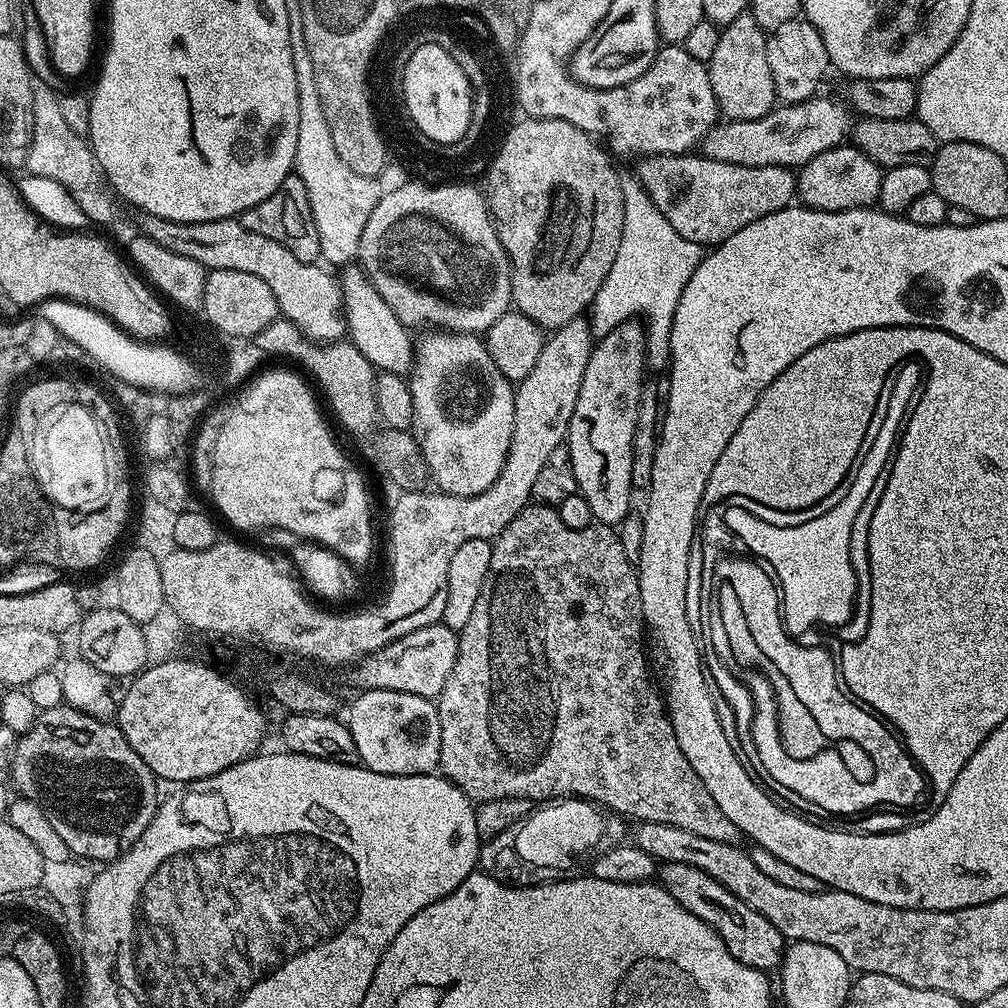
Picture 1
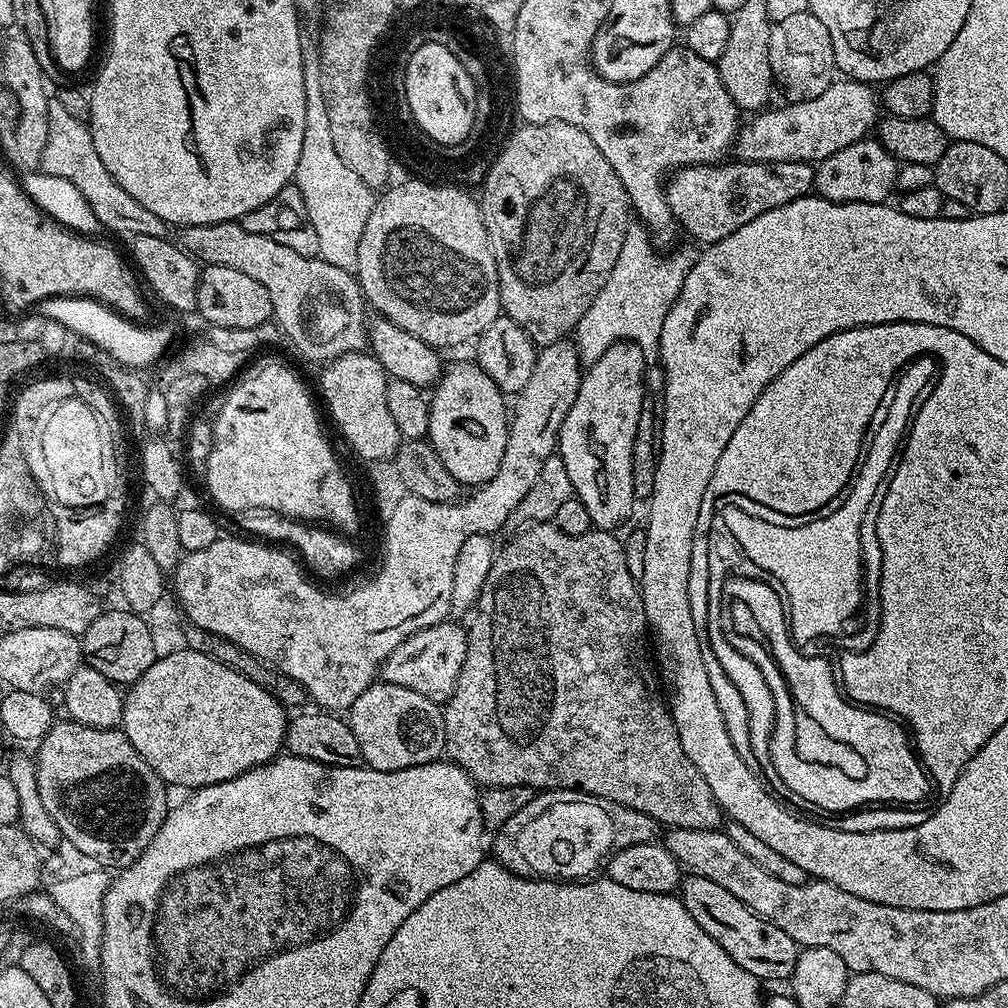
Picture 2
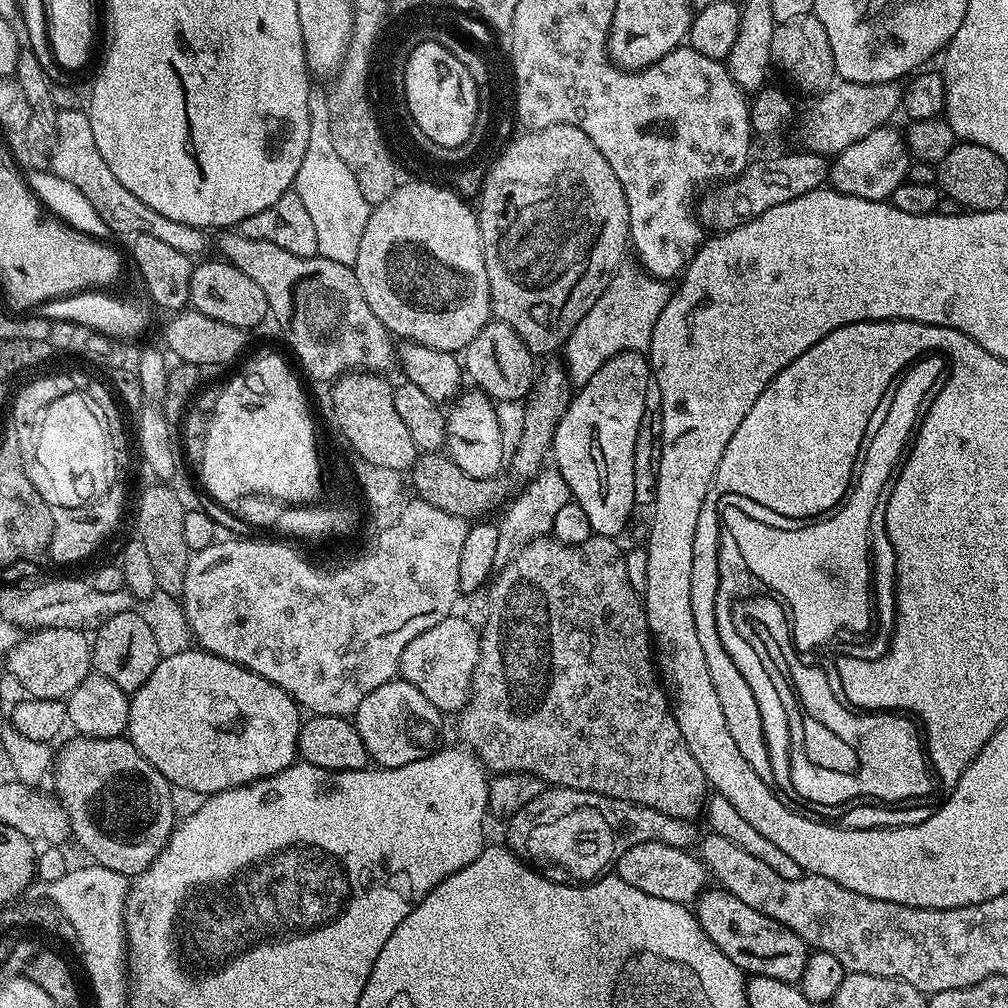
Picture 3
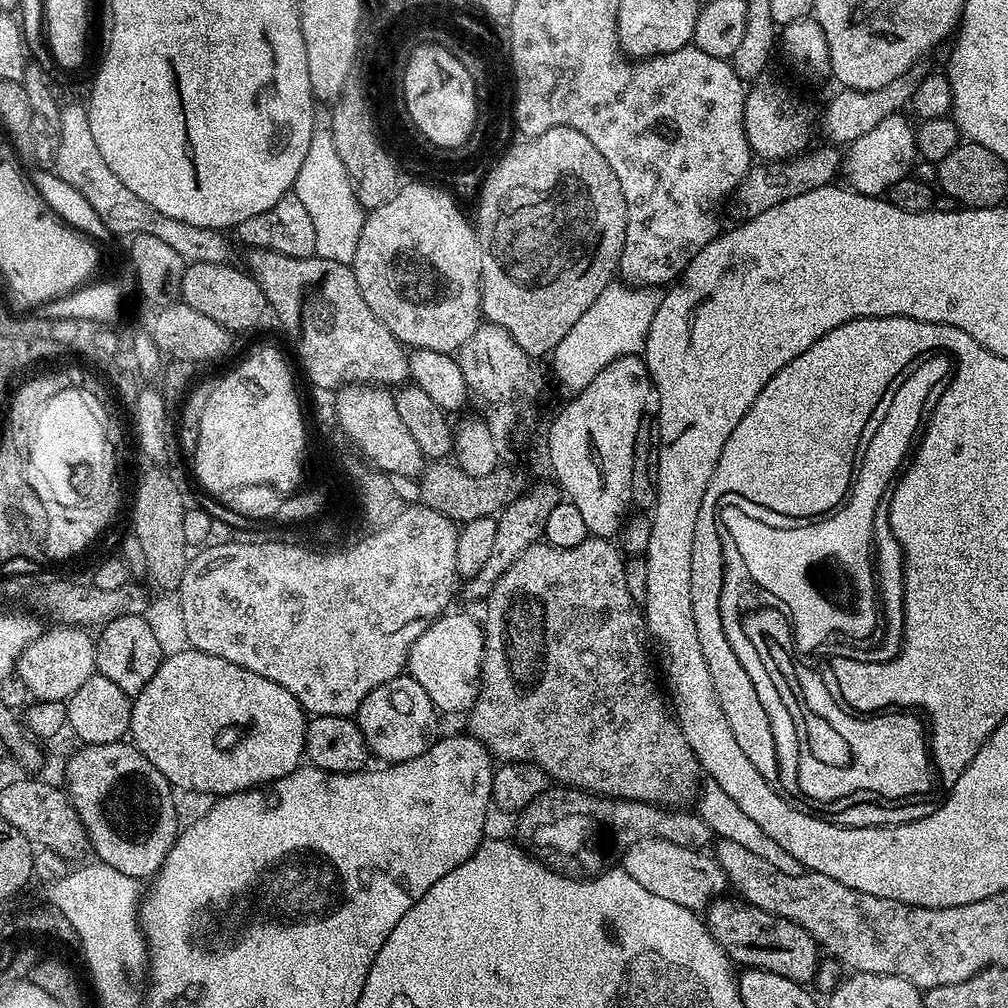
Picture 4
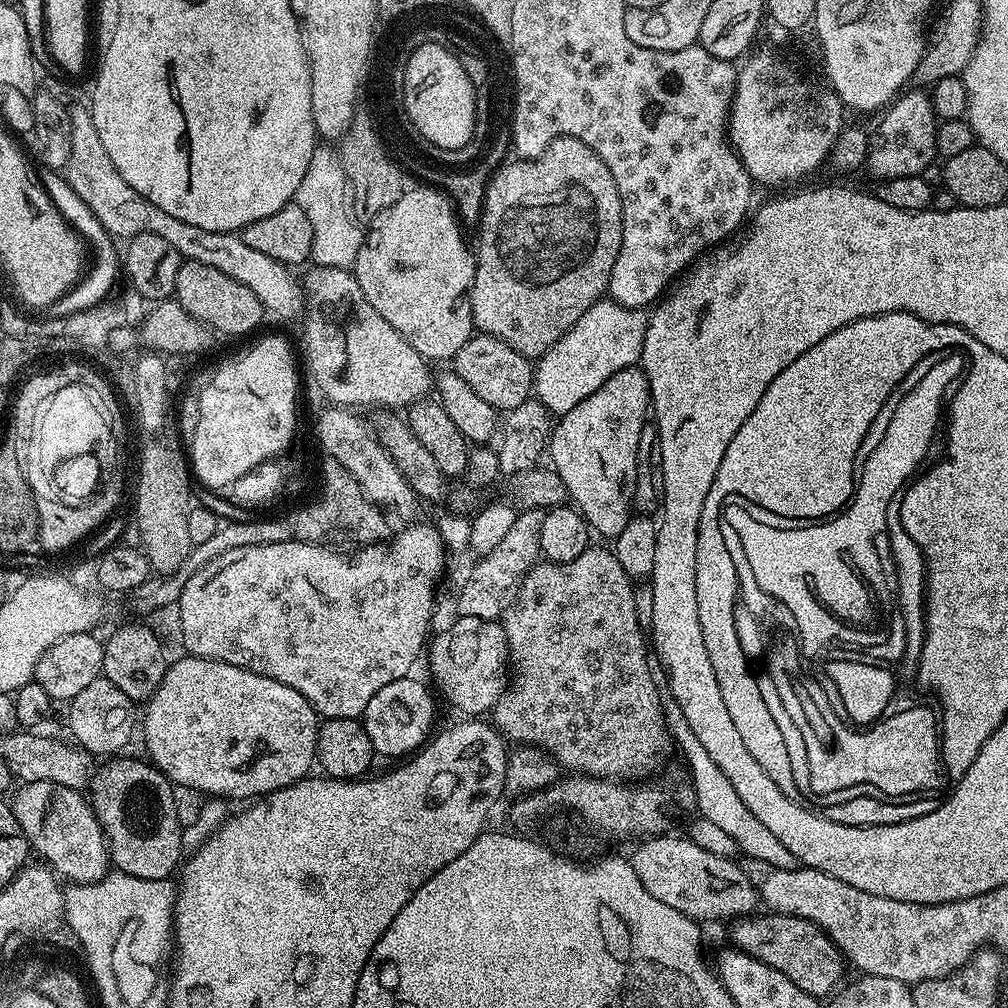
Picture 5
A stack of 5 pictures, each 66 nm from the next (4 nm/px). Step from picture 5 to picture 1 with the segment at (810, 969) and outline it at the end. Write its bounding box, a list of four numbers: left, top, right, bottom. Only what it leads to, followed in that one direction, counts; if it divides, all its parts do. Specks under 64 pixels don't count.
[658,862,786,973]

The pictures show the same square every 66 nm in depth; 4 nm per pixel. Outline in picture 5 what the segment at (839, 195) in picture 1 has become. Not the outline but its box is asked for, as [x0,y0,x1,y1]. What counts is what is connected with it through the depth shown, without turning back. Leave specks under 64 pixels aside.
[866,91,938,181]

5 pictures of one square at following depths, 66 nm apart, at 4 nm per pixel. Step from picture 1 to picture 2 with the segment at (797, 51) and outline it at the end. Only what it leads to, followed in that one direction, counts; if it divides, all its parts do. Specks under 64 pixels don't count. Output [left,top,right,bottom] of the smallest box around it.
[769,10,835,103]

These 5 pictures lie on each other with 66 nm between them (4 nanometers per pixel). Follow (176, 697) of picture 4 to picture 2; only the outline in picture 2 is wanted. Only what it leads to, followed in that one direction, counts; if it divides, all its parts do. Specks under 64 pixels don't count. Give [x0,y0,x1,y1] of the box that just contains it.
[122,647,290,790]

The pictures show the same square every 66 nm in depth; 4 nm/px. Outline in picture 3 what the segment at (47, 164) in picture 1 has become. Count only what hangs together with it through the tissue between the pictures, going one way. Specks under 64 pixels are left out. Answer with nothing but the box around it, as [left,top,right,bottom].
[50,110,205,258]

